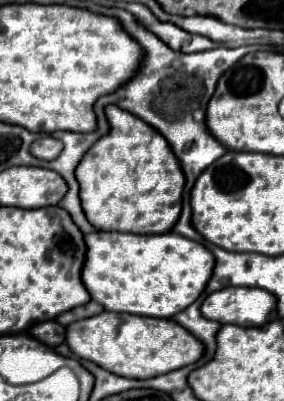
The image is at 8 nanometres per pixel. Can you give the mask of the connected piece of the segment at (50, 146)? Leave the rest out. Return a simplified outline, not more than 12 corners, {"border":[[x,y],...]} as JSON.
{"border":[[38,138],[30,154],[40,160],[54,160],[62,142],[54,138]]}

